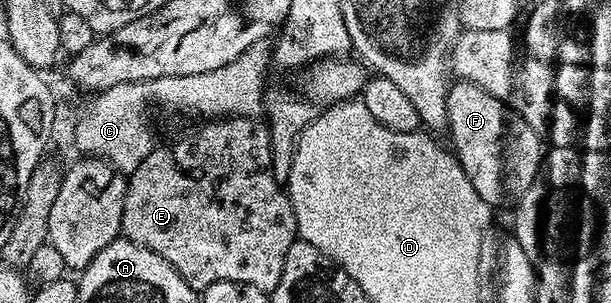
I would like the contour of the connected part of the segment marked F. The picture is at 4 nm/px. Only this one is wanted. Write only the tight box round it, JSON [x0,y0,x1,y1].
[446,80,542,207]

